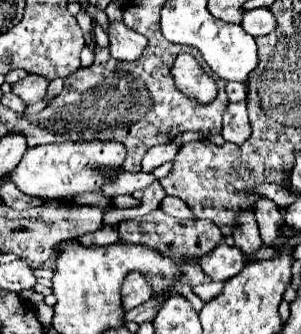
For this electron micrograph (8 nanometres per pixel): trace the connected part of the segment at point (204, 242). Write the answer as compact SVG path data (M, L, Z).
M161 209L145 215L137 221L119 223L119 237L125 243L139 243L139 245L151 247L157 253L165 255L167 259L175 261L181 269L181 275L175 277L175 283L189 283L189 285L199 285L199 283L211 281L211 277L205 275L205 271L201 269L197 259L203 257L205 253L211 253L223 241L223 233L219 227L215 227L215 223L211 223L207 219L195 219L191 223L179 223L175 217L163 213Z

